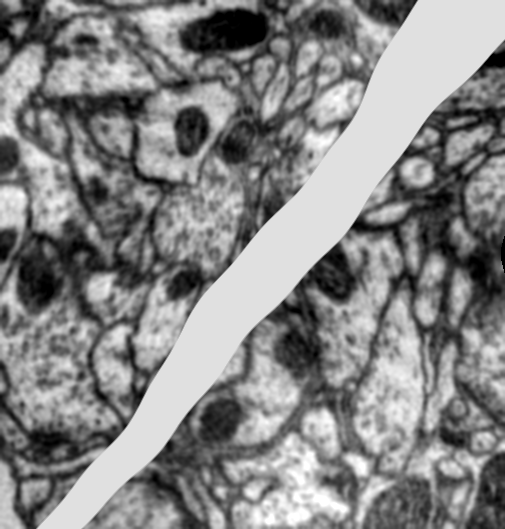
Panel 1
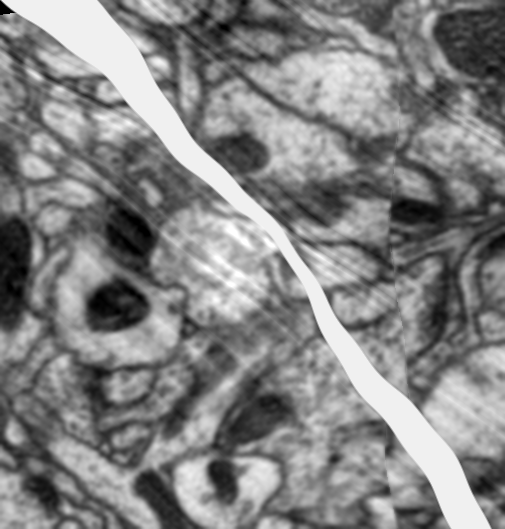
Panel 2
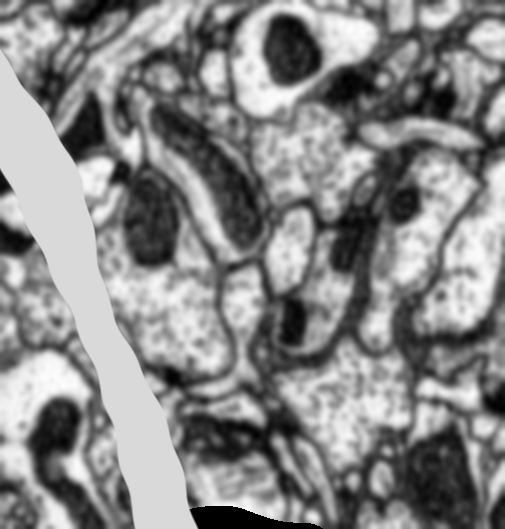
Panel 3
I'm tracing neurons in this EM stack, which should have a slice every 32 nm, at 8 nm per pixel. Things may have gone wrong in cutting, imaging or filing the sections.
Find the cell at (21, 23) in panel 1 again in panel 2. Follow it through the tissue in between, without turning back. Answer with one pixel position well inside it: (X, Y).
(37, 466)

